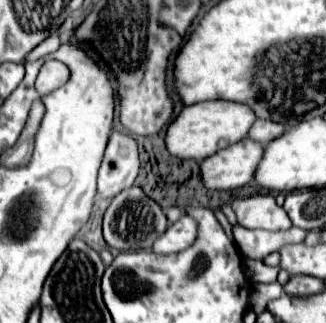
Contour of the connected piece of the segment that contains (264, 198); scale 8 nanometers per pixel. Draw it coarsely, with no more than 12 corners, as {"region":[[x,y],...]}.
{"region":[[272,195],[236,199],[232,209],[246,229],[292,227]]}

